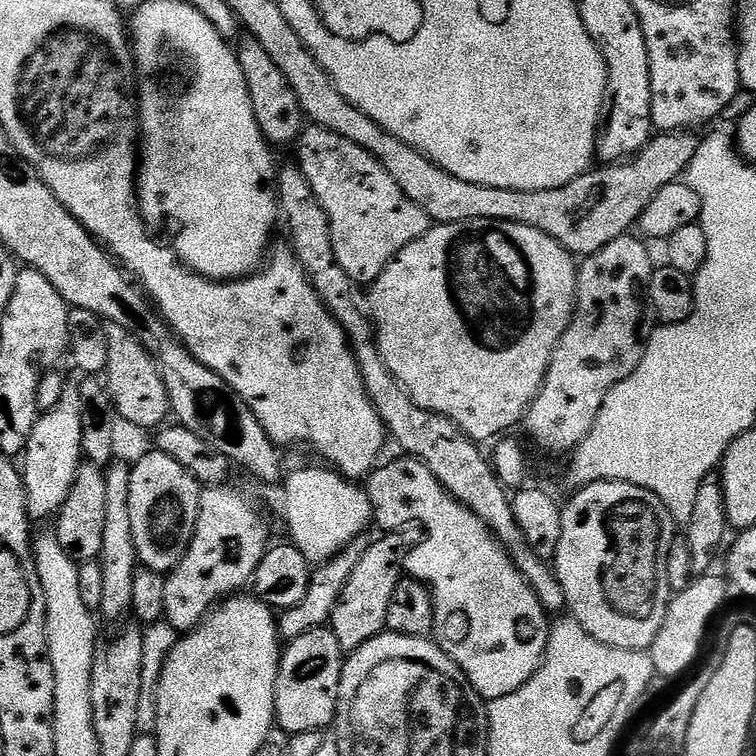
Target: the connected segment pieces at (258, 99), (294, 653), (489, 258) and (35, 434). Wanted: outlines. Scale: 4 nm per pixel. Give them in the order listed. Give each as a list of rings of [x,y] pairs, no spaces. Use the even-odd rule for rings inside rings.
[[[244,34],[239,37],[239,40],[240,48],[238,44],[235,54],[240,59],[242,74],[246,78],[246,86],[250,90],[254,118],[258,122],[265,140],[272,146],[277,146],[276,144],[295,145],[300,139],[306,117],[298,106],[298,98],[294,98],[294,90],[290,90],[290,82],[286,78],[286,74],[282,74],[282,70],[278,70],[278,65],[270,59],[270,54],[266,54],[266,50],[262,50],[262,45],[253,36]]]
[[[331,627],[315,628],[287,641],[276,679],[276,718],[279,731],[319,732],[333,727],[338,706],[338,686],[346,653]]]
[[[471,220],[471,221],[470,221],[470,222],[462,222],[462,223],[461,223],[461,224],[437,224],[437,225],[435,225],[435,226],[432,226],[432,227],[429,227],[429,229],[428,229],[428,232],[427,232],[427,233],[426,233],[426,235],[424,235],[424,236],[423,236],[423,237],[422,237],[422,238],[418,238],[418,239],[417,239],[417,240],[415,240],[415,241],[414,241],[414,242],[410,242],[410,246],[406,246],[406,247],[405,247],[405,248],[404,248],[404,249],[402,249],[402,250],[401,250],[401,252],[400,252],[400,253],[399,253],[399,254],[398,254],[398,255],[396,255],[396,259],[394,259],[394,260],[391,260],[391,261],[390,261],[390,263],[388,263],[388,265],[387,265],[387,266],[385,266],[385,267],[384,267],[384,269],[383,269],[383,270],[382,270],[382,274],[381,274],[381,275],[380,275],[380,277],[378,277],[378,279],[377,279],[377,280],[373,280],[373,281],[372,281],[372,283],[371,283],[371,285],[370,285],[370,291],[372,291],[372,293],[370,293],[370,294],[369,294],[369,296],[368,296],[368,304],[369,304],[369,305],[368,305],[368,304],[367,304],[367,307],[368,307],[368,308],[369,308],[369,309],[370,309],[370,319],[371,319],[371,321],[372,321],[372,323],[373,323],[373,325],[374,325],[374,339],[375,339],[375,342],[376,342],[376,347],[377,347],[377,348],[379,348],[379,350],[380,350],[380,357],[381,357],[381,358],[383,358],[383,360],[384,360],[384,364],[385,364],[385,365],[386,365],[386,366],[387,366],[387,367],[388,367],[388,369],[389,369],[389,370],[390,370],[390,371],[391,371],[391,372],[392,372],[392,374],[393,374],[393,376],[395,376],[395,377],[396,377],[396,379],[397,379],[397,380],[399,380],[399,381],[400,381],[400,383],[401,383],[401,384],[403,384],[403,385],[404,385],[404,391],[405,391],[405,392],[407,392],[407,393],[408,393],[408,395],[409,395],[409,396],[411,396],[411,398],[412,398],[412,403],[413,403],[413,404],[416,404],[416,405],[417,405],[417,406],[419,406],[419,408],[425,408],[425,410],[427,410],[427,411],[428,411],[428,412],[436,412],[436,413],[437,413],[437,414],[438,414],[438,415],[442,415],[442,416],[444,416],[444,417],[445,417],[445,418],[446,418],[446,419],[448,419],[448,420],[452,420],[452,421],[453,421],[453,423],[455,423],[455,424],[456,424],[456,425],[457,425],[457,427],[459,427],[459,428],[460,428],[460,429],[461,429],[461,431],[463,431],[463,432],[464,432],[464,433],[465,433],[465,435],[467,435],[467,436],[468,436],[468,437],[471,437],[471,438],[472,438],[472,440],[474,440],[474,441],[476,441],[476,442],[483,442],[483,441],[482,441],[482,440],[488,440],[488,439],[490,439],[490,438],[491,438],[491,436],[496,436],[496,435],[497,435],[497,436],[496,436],[496,437],[499,437],[499,436],[500,436],[500,435],[501,435],[501,434],[504,434],[504,433],[500,433],[500,434],[499,434],[499,432],[504,432],[504,431],[506,431],[506,430],[507,430],[507,428],[512,428],[512,427],[514,427],[514,426],[515,426],[515,424],[516,424],[516,423],[517,423],[517,424],[516,424],[516,427],[517,427],[517,425],[519,425],[519,424],[520,424],[520,423],[521,423],[521,421],[523,421],[523,420],[524,420],[524,419],[525,419],[525,416],[526,416],[526,413],[527,413],[527,411],[528,411],[528,409],[529,409],[529,408],[531,408],[531,407],[532,407],[532,401],[533,401],[533,400],[535,400],[535,399],[536,399],[536,396],[537,396],[537,395],[538,395],[538,394],[539,394],[539,392],[540,392],[540,387],[542,387],[542,385],[544,385],[544,376],[545,376],[545,374],[546,374],[546,373],[547,373],[547,372],[548,372],[548,364],[549,364],[549,362],[550,362],[550,361],[552,361],[552,351],[553,351],[553,350],[554,350],[554,349],[555,349],[555,348],[556,348],[556,345],[557,345],[557,344],[559,344],[559,343],[560,343],[560,340],[561,340],[561,339],[562,339],[562,338],[563,338],[563,337],[564,337],[564,331],[566,331],[566,330],[567,330],[567,328],[568,328],[568,325],[569,325],[569,324],[571,324],[571,323],[572,323],[572,318],[573,318],[573,315],[574,315],[574,313],[575,313],[575,311],[576,311],[576,273],[577,273],[577,271],[578,271],[578,264],[577,264],[577,261],[576,261],[576,260],[575,260],[575,259],[574,259],[574,257],[573,257],[573,255],[572,255],[572,253],[571,253],[571,252],[568,252],[568,251],[566,251],[566,250],[565,250],[565,248],[564,248],[564,247],[562,247],[562,245],[561,245],[561,244],[559,244],[559,243],[558,243],[558,242],[554,242],[554,238],[550,238],[550,234],[542,234],[542,230],[534,230],[534,226],[522,226],[522,225],[521,225],[521,224],[515,224],[515,223],[514,223],[514,222],[502,222],[502,221],[501,221],[501,220]]]
[[[65,387],[54,410],[37,415],[36,425],[22,453],[24,492],[28,495],[28,514],[33,521],[50,521],[59,513],[82,467],[82,414],[80,394],[75,387]]]

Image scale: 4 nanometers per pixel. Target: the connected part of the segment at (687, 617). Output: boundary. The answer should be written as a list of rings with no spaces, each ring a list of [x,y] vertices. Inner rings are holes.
[[[697,575],[692,583],[686,586],[686,590],[675,593],[669,600],[666,618],[662,622],[662,630],[658,630],[658,638],[654,638],[650,649],[652,666],[657,677],[680,676],[688,667],[691,669],[697,663],[705,647],[704,635],[708,632],[708,623],[712,619],[713,621],[717,619],[716,611],[723,606],[728,590],[730,591],[723,575],[721,577],[712,575]]]

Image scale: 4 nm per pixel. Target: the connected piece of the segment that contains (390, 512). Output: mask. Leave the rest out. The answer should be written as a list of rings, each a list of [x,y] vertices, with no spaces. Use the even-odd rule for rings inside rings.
[[[400,459],[404,460],[396,460],[385,468],[377,467],[367,477],[366,491],[372,503],[375,527],[380,527],[381,533],[396,534],[404,530],[400,528],[415,520],[424,526],[424,532],[428,535],[424,545],[420,552],[409,551],[403,557],[402,568],[411,579],[420,581],[432,591],[435,643],[464,671],[472,689],[482,699],[491,702],[506,698],[506,694],[514,694],[514,690],[526,686],[526,682],[530,682],[532,675],[544,663],[550,631],[549,613],[545,612],[527,578],[516,569],[510,554],[498,543],[482,518],[456,500],[422,461]]]

